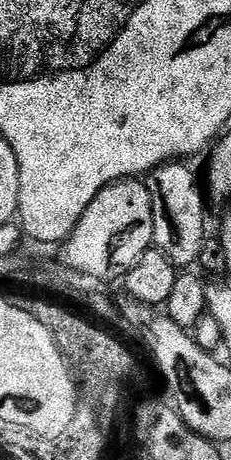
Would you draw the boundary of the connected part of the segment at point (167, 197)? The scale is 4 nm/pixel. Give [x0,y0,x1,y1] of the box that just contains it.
[145,161,208,269]

